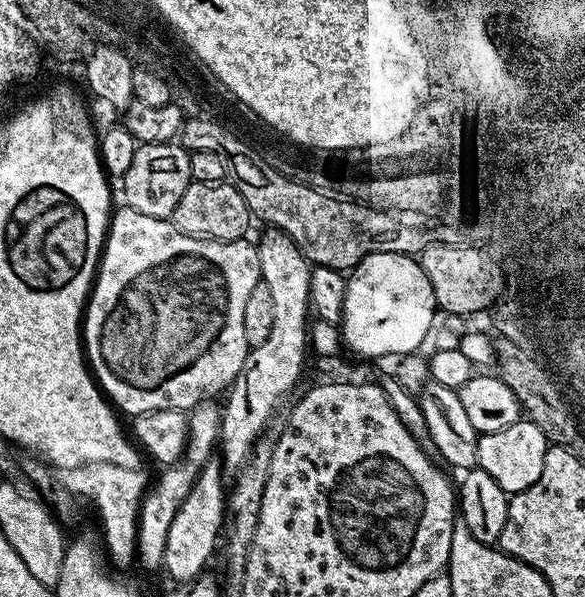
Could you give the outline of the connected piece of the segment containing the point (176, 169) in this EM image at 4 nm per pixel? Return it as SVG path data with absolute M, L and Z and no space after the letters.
M179 142L140 143L134 153L134 161L130 161L130 169L126 169L122 176L123 202L138 209L138 213L146 213L146 217L171 219L178 201L182 201L182 193L186 193L192 182L190 152Z

